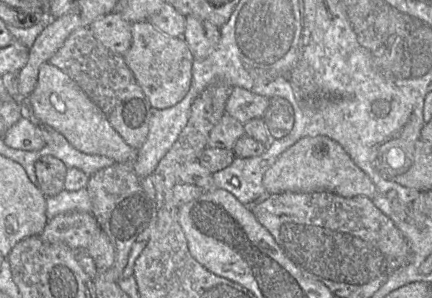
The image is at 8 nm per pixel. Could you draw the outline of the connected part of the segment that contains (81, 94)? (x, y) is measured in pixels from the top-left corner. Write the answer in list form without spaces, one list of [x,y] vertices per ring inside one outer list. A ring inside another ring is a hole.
[[[46,62],[39,68],[38,83],[30,94],[35,116],[44,124],[60,132],[77,150],[103,155],[115,162],[133,162],[137,150],[131,148],[111,126],[101,109],[66,73]]]

